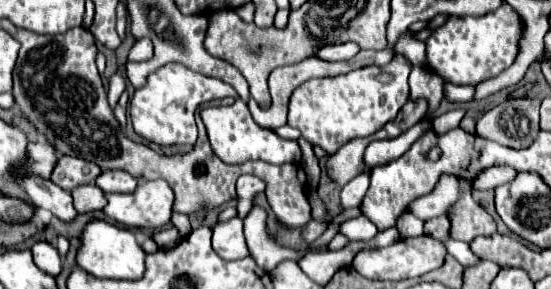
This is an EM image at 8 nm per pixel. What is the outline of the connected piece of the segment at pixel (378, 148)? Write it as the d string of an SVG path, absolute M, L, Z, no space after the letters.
M418 122L414 124L410 130L406 130L402 136L394 138L394 140L380 140L380 142L372 142L366 152L364 152L364 164L374 168L378 164L386 164L386 162L392 162L394 158L402 156L402 152L406 152L414 140L426 132L426 128L430 128L428 122Z

